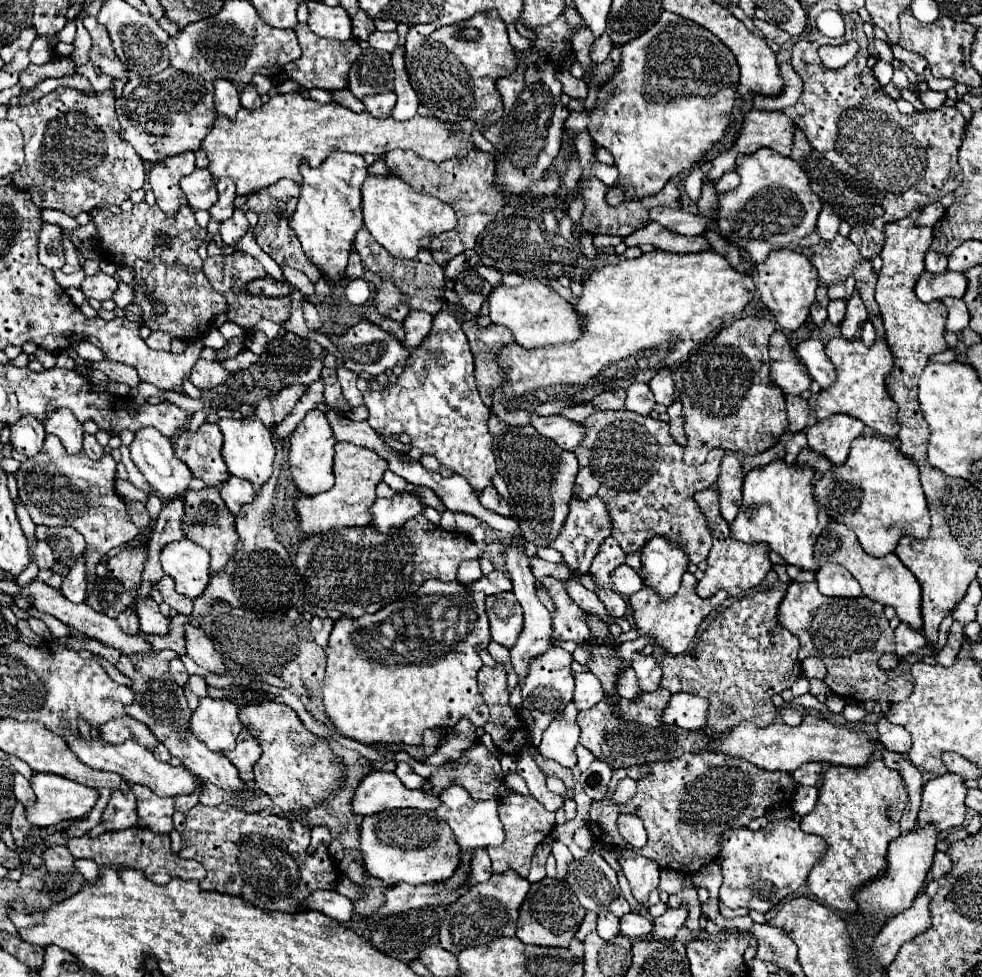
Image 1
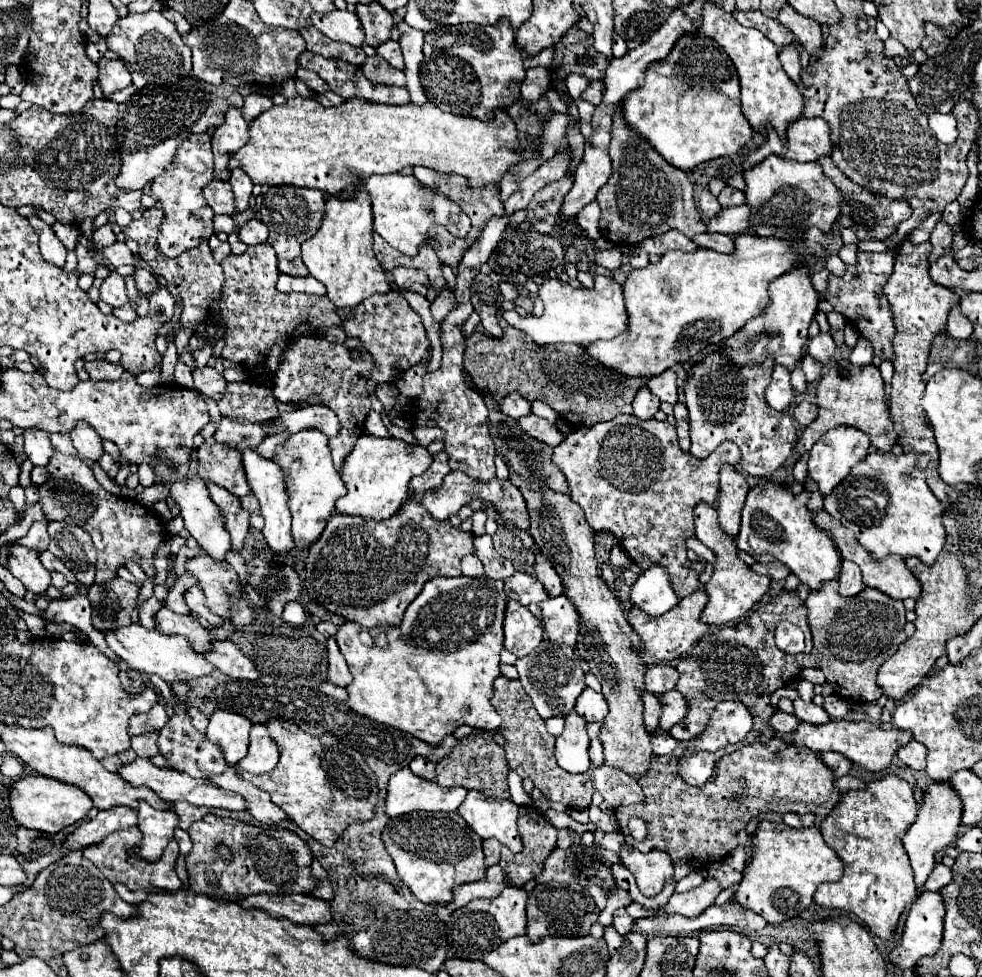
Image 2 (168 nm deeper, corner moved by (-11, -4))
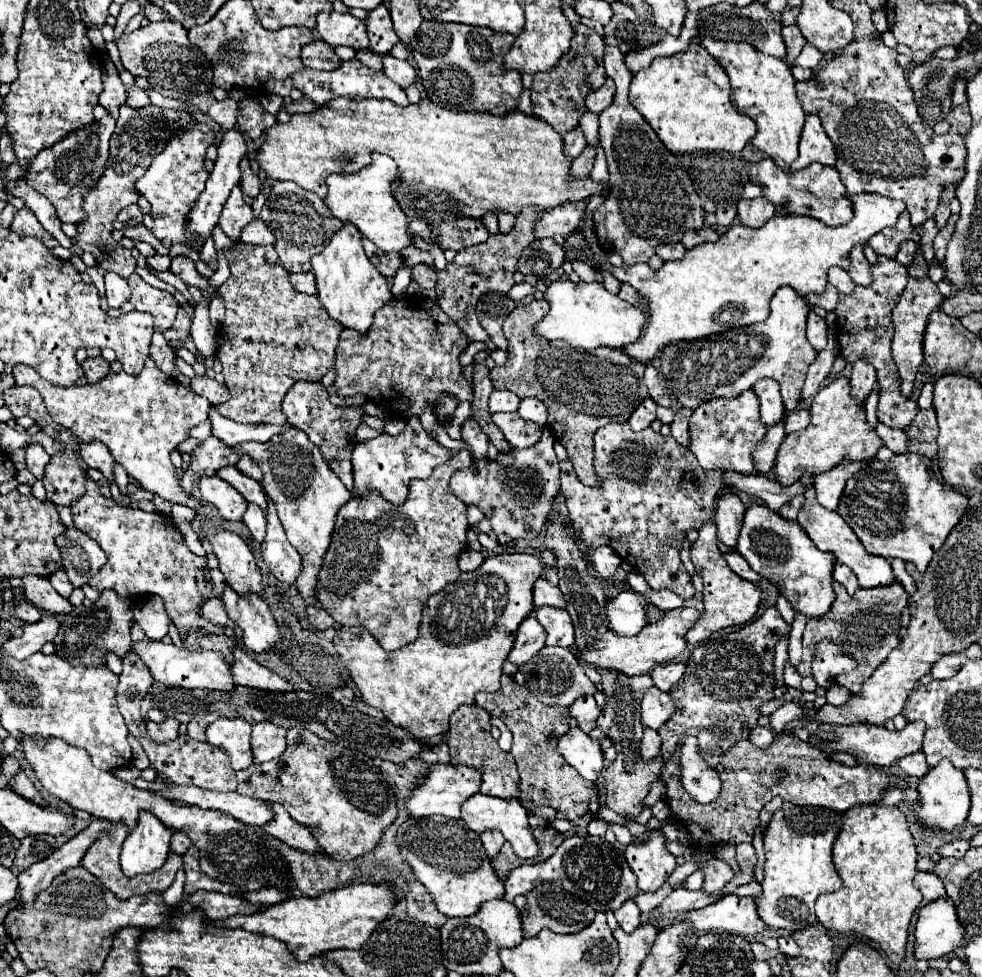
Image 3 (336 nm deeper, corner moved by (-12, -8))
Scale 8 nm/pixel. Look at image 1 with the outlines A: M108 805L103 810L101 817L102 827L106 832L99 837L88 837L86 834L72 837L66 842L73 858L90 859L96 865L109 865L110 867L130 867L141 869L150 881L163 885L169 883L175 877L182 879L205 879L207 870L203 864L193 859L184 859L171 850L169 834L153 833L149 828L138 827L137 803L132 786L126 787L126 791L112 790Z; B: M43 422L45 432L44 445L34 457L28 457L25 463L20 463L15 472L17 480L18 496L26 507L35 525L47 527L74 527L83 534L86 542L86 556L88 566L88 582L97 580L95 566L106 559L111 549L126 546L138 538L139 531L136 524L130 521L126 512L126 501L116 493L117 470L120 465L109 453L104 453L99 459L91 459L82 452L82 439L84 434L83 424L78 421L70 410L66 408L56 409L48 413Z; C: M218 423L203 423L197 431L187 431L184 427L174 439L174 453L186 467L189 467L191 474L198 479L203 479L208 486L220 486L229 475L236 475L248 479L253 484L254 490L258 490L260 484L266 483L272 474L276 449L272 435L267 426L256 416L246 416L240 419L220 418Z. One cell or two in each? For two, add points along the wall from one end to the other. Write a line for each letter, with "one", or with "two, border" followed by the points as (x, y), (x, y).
A: two, border (136, 826), (121, 829), (106, 831)
B: two, border (48, 434), (54, 434), (70, 453), (81, 452)
C: two, border (217, 423), (223, 439), (221, 444), (222, 461), (230, 474)

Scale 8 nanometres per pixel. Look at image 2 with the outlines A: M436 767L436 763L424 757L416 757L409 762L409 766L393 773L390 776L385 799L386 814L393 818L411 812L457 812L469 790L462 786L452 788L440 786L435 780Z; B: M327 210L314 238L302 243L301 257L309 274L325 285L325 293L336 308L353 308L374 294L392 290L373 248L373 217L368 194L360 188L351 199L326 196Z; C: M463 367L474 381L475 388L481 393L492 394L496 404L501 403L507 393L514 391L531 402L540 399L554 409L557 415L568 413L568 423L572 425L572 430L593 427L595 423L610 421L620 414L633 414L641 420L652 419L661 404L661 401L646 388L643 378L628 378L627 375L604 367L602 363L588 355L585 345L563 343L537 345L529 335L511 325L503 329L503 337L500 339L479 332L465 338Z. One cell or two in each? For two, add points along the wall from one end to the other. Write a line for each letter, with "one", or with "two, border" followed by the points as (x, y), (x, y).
A: two, border (409, 765), (416, 774), (423, 778), (434, 780)
B: one
C: two, border (644, 386), (637, 391), (632, 400), (633, 413)

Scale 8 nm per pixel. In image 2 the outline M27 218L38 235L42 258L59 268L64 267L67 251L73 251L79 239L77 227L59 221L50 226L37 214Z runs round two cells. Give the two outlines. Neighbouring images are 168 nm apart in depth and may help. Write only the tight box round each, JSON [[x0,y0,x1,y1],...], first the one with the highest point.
[[28,214,67,267],[51,221,79,251]]

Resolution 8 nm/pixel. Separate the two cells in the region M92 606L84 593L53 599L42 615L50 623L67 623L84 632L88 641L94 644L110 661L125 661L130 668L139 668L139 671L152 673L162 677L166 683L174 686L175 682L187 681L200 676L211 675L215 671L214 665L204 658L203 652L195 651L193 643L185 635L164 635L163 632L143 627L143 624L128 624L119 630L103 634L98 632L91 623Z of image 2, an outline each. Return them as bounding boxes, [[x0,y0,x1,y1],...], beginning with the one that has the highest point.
[[42,592,120,661],[105,624,215,686]]

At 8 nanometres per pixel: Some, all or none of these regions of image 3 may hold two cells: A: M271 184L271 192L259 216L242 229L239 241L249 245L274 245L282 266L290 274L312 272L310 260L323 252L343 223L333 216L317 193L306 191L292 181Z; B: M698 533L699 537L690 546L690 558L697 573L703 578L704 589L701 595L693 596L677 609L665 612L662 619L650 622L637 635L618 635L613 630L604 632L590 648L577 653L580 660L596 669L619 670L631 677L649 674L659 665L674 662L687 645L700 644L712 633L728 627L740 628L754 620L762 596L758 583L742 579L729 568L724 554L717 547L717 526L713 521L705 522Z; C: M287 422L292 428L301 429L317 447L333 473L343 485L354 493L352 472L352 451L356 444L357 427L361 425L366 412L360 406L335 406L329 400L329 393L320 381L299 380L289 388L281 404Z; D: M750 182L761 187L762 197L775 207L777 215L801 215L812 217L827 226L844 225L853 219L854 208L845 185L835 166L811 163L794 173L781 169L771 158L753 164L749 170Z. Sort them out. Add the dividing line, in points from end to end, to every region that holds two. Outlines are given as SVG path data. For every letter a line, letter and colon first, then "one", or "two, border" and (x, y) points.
A: two, border (257, 217), (274, 236), (274, 244)
B: two, border (700, 596), (703, 611), (684, 635), (684, 638), (689, 643)
C: one
D: one

